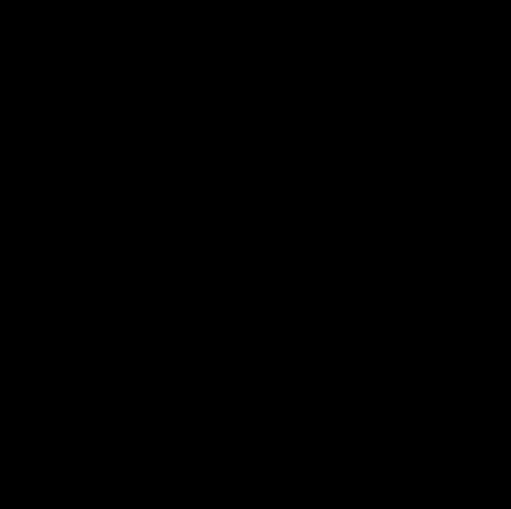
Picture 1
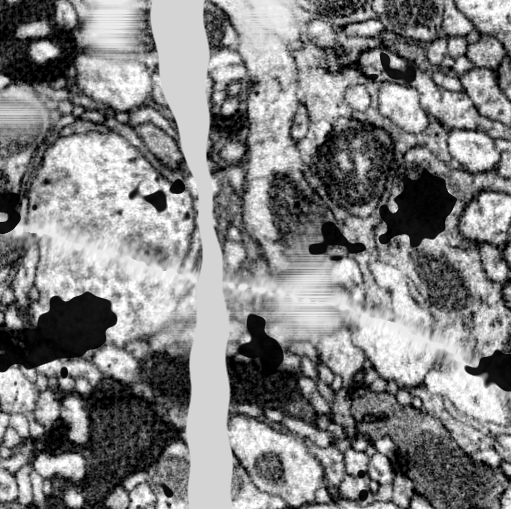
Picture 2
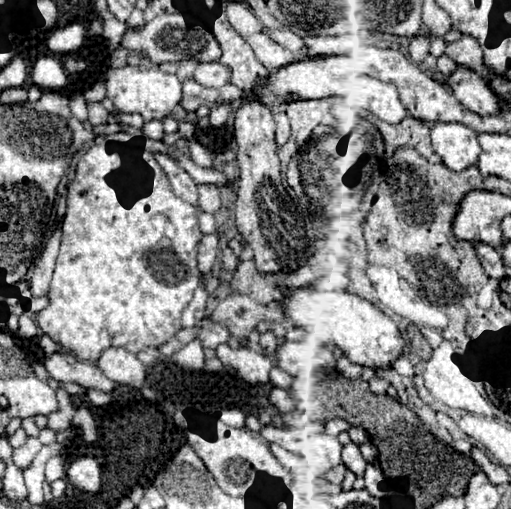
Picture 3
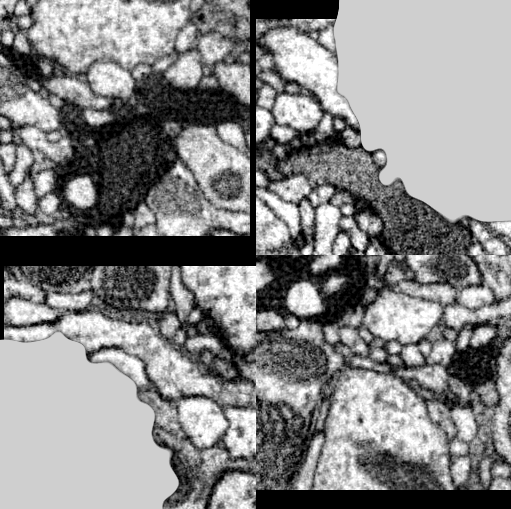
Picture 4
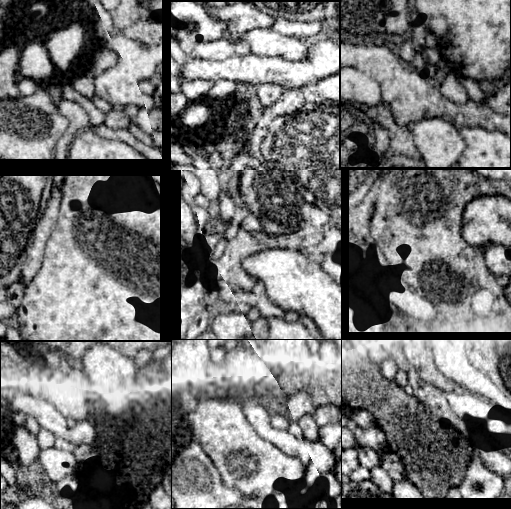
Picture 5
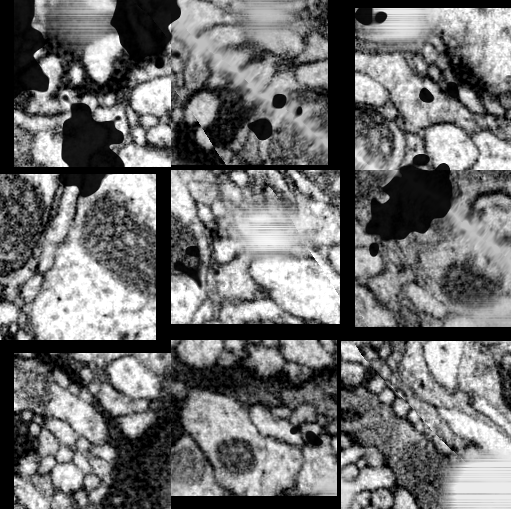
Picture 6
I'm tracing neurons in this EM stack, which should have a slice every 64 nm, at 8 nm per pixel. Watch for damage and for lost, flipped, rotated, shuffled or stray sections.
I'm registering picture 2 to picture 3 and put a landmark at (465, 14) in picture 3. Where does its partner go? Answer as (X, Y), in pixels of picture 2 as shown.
(483, 20)

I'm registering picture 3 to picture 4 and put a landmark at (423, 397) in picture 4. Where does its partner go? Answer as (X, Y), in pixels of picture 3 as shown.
(167, 171)

